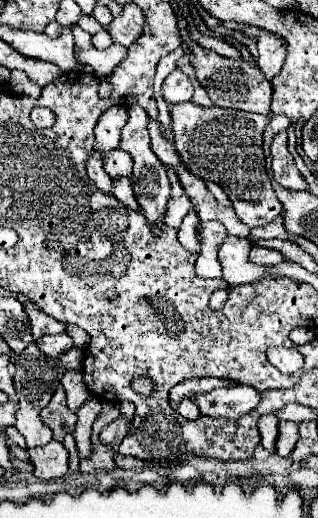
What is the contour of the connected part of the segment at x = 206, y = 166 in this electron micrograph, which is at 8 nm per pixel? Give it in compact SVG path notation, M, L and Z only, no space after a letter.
M179 102L171 106L171 128L167 138L173 142L183 164L199 178L217 182L227 192L239 220L247 226L265 226L281 214L281 202L271 186L265 170L263 154L263 130L271 122L271 116L251 114L233 108L199 106L195 102Z

